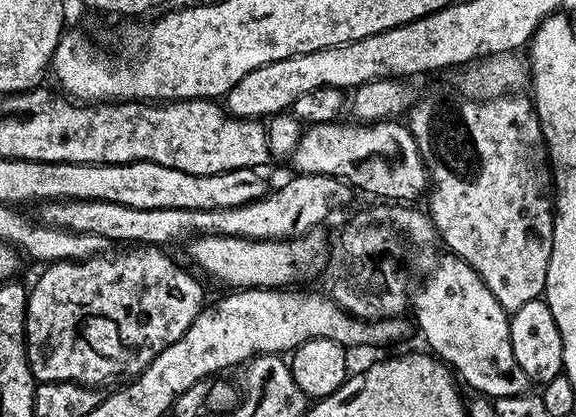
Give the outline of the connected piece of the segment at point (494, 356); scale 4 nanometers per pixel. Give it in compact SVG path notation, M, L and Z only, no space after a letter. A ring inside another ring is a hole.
M453 254L441 260L442 257L412 296L412 320L426 339L425 347L453 369L474 394L499 400L531 391L532 381L520 370L516 354L512 354L510 316L496 302L496 294L488 290L467 260Z

